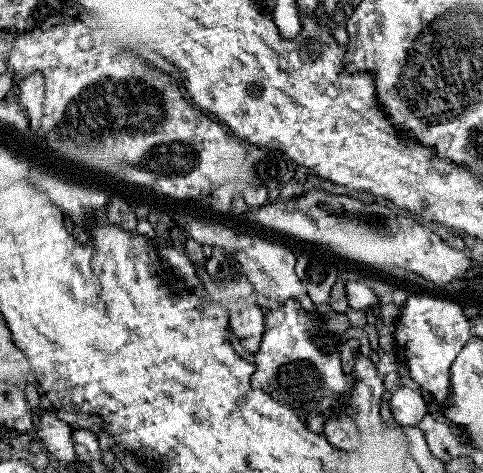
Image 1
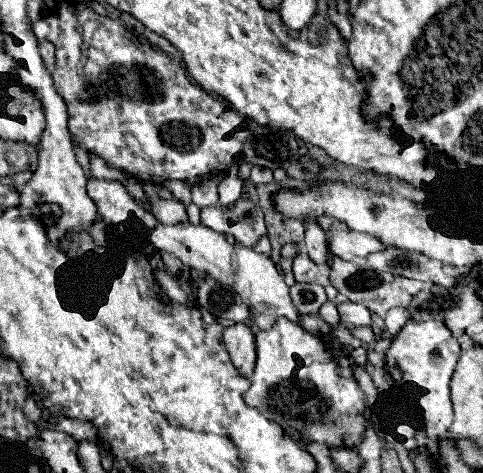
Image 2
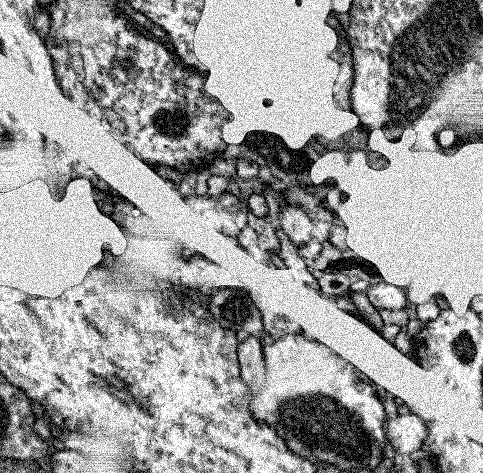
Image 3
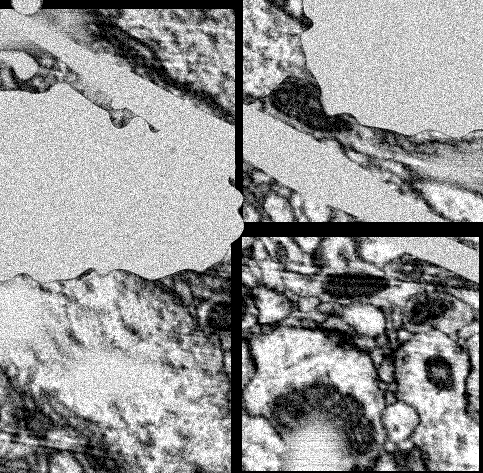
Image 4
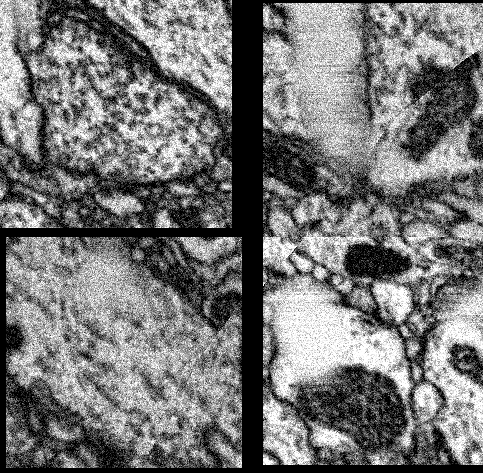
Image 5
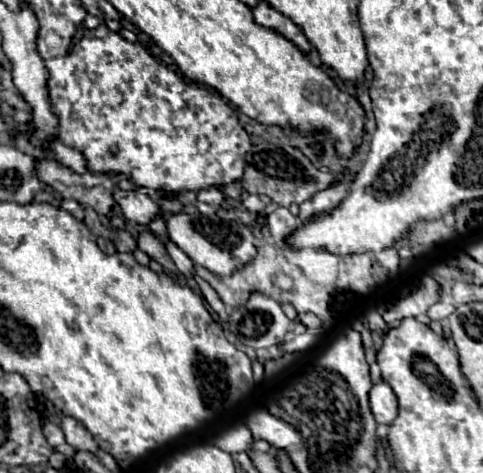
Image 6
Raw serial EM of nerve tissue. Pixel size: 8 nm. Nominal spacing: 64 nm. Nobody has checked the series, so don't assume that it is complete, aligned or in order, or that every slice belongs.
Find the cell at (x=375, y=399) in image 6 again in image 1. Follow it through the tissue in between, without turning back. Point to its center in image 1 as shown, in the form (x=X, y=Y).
(x=409, y=407)

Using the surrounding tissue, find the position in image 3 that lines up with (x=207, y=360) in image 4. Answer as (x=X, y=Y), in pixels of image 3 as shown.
(x=223, y=356)

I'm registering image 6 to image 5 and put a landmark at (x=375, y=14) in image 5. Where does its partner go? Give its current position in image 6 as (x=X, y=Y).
(x=372, y=11)

